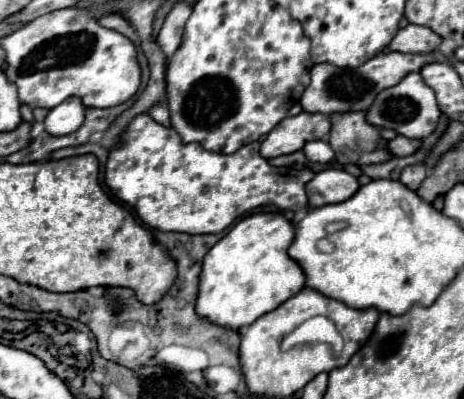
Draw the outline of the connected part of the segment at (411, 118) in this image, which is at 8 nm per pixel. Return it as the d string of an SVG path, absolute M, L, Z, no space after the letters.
M411 72L407 74L407 78L403 78L403 82L381 90L375 98L375 102L371 104L371 110L367 110L367 122L379 128L391 128L397 134L403 134L407 138L425 138L435 130L437 118L441 116L439 108L437 108L437 100L435 100L435 92L423 82L419 72Z

